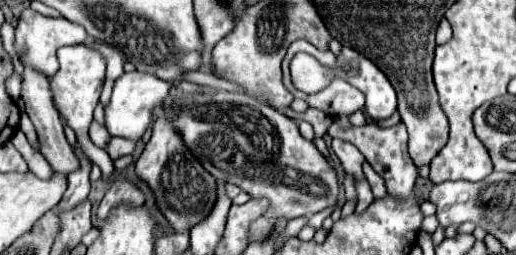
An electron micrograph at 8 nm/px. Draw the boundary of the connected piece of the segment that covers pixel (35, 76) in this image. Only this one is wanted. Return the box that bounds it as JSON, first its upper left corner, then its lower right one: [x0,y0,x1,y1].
[22,65,78,175]

